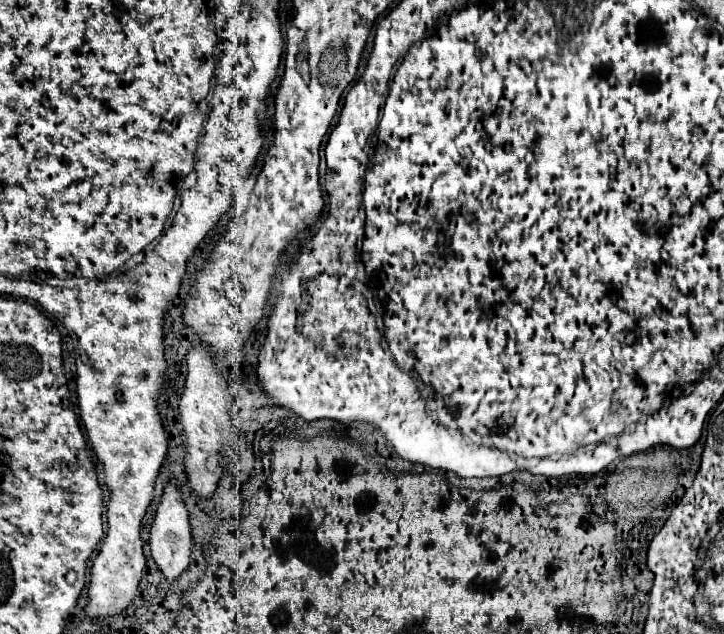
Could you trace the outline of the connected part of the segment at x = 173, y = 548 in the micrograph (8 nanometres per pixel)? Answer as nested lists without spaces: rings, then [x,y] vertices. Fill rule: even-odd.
[[[167,485],[165,493],[159,501],[155,521],[151,525],[151,537],[149,537],[151,557],[157,563],[159,571],[163,573],[167,583],[173,583],[191,563],[191,527],[189,527],[189,511],[181,499],[181,493],[175,489],[175,485]]]

